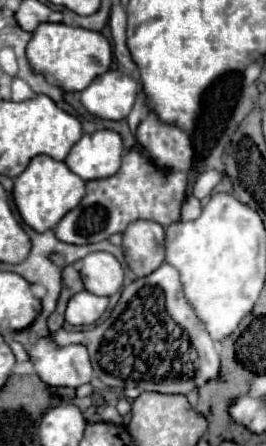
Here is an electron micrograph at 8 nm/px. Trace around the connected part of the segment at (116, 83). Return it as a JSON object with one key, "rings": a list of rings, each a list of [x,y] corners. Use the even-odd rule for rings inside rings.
{"rings":[[[117,68],[107,70],[103,76],[97,76],[81,92],[81,102],[93,116],[107,120],[123,120],[129,116],[137,92],[139,82]]]}

